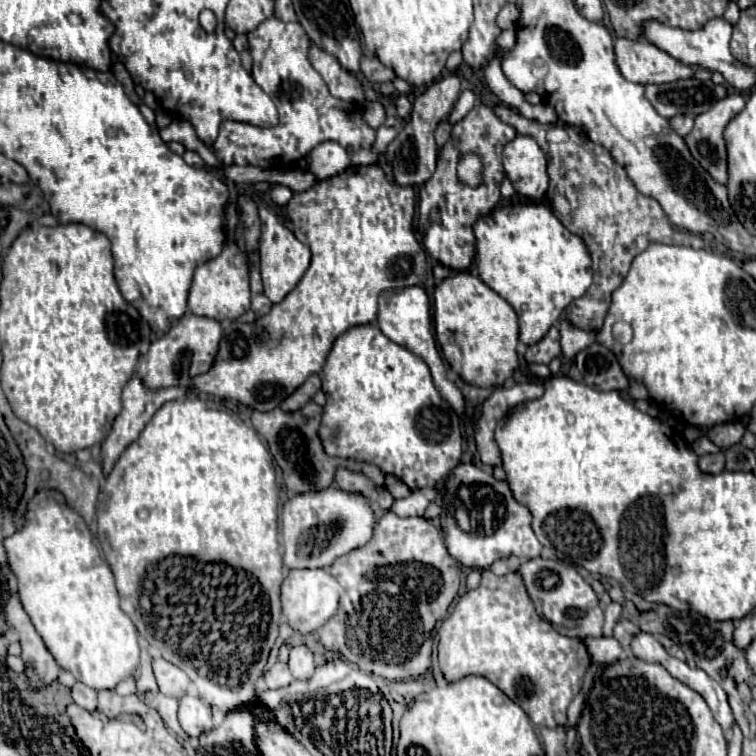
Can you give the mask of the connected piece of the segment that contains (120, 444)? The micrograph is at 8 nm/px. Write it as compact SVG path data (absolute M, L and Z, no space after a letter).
M134 374L124 390L122 390L122 412L118 414L118 418L114 420L114 426L112 426L112 432L108 434L108 438L104 440L102 444L102 466L104 466L104 474L108 474L114 466L114 462L118 460L118 456L140 436L142 428L152 420L152 416L156 414L156 410L168 402L168 400L174 400L178 396L178 390L172 390L172 388L160 388L160 390L148 390L144 386L144 382Z

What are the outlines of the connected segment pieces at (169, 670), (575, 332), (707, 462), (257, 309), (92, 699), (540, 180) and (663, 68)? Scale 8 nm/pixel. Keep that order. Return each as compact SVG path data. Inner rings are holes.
M156 656L156 658L152 660L152 668L154 668L154 676L156 676L158 686L160 686L160 690L162 690L166 696L180 698L182 694L186 694L188 684L190 684L190 678L186 676L184 670L180 670L180 668L174 666L174 664L170 664L170 662L164 660L162 656Z
M560 320L560 344L562 344L562 354L566 358L574 358L582 348L590 346L594 340L596 340L594 332L582 332L568 320Z
M718 452L718 454L706 454L706 456L700 456L698 460L698 466L704 474L720 474L724 470L724 454Z
M252 294L252 312L256 314L256 318L264 316L270 310L272 302L264 296L264 294Z
M76 682L76 684L72 686L72 698L74 698L74 702L76 702L78 706L82 706L82 708L90 708L90 710L96 708L96 690L84 686L82 682Z
M516 136L504 148L504 170L518 194L542 200L548 190L546 156L530 136Z
M616 38L614 54L616 66L628 82L664 84L674 80L686 80L692 76L690 66L672 58L652 42Z

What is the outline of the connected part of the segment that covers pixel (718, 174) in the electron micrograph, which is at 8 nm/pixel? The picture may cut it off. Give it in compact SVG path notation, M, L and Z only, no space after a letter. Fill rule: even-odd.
M730 92L722 100L714 102L710 110L702 112L694 122L694 130L684 138L690 154L720 184L726 184L726 146L722 132L730 118L744 108L744 104L746 100L740 92Z

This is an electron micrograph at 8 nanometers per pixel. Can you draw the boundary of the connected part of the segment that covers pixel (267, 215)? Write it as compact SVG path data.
M258 206L261 220L261 237L259 242L260 272L264 282L264 294L272 302L280 302L304 276L310 266L310 250L284 226L277 215L268 207Z

